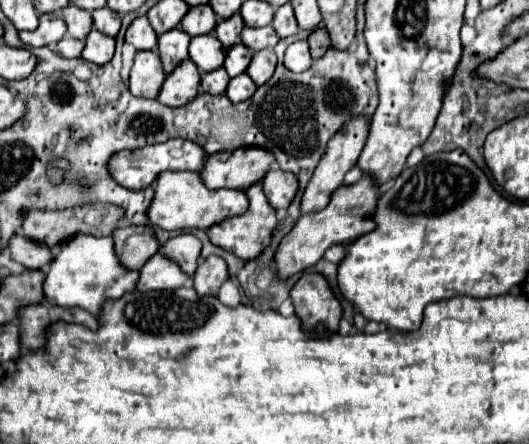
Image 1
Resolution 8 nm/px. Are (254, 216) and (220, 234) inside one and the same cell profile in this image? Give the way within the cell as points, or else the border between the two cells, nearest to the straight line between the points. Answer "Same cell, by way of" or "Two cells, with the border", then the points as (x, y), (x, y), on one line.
Same cell, by way of (248, 234), (228, 234)

